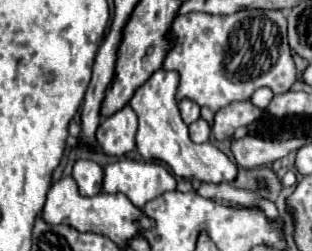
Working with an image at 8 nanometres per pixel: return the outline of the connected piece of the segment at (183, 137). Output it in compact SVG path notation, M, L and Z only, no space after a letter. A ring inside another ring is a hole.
M157 70L141 88L135 90L129 106L139 116L137 152L145 160L165 162L177 178L199 180L199 182L207 182L207 184L233 182L239 174L239 168L237 168L235 162L231 162L211 142L203 142L203 144L191 142L189 134L187 134L187 124L181 120L179 108L177 108L177 98L175 98L177 84L179 84L179 74L177 72Z

